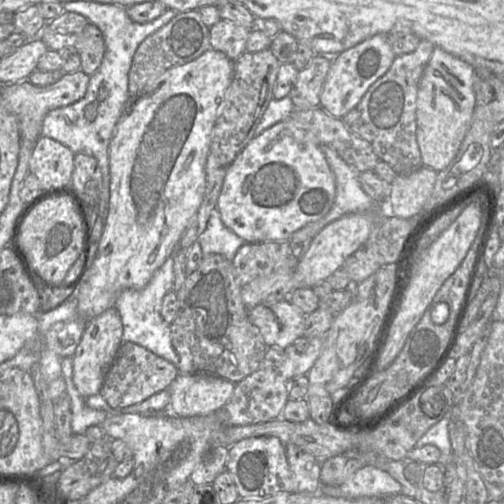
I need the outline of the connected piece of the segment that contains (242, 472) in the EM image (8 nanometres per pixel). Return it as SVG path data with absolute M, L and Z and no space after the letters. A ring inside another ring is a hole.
M256 436L233 444L229 447L226 470L233 478L241 499L265 498L279 492L295 491L285 445L277 437Z

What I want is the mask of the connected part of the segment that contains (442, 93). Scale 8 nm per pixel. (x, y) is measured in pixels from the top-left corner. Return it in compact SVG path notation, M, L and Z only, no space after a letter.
M435 46L419 81L416 100L416 139L422 166L440 172L457 155L475 107L473 83L474 68L469 63Z

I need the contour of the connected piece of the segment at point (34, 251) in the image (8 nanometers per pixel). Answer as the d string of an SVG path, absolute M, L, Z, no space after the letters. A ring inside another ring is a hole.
M56 196L38 203L19 225L16 248L28 270L42 284L56 285L78 259L82 246L80 217L69 196Z

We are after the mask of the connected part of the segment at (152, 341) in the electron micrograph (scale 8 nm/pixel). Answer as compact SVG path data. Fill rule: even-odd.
M174 256L166 259L157 269L151 280L141 289L126 289L117 298L115 308L119 312L123 325L123 342L139 344L154 354L168 360L178 368L179 356L171 341L170 324L161 316L162 301L166 293L173 289Z

